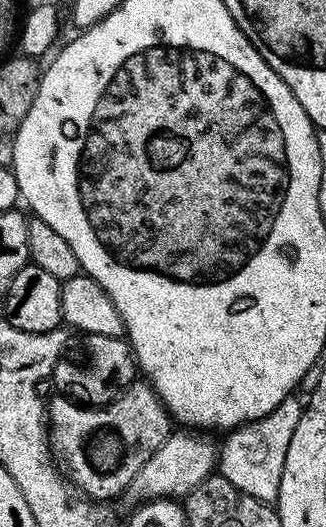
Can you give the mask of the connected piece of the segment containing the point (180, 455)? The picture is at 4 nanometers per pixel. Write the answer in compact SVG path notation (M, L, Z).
M201 431L170 432L163 447L159 447L159 451L155 451L155 455L151 455L151 459L143 463L143 467L139 467L135 479L131 479L131 483L121 494L119 504L126 511L133 511L157 498L183 499L191 491L195 491L195 487L199 487L203 479L214 476L218 468L219 445L209 437L212 436Z

